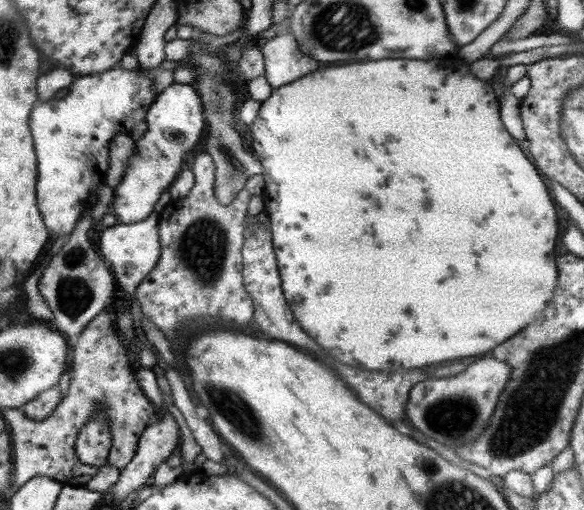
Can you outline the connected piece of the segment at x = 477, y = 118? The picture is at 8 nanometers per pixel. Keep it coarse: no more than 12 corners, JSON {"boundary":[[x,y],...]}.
{"boundary":[[467,63],[318,69],[252,152],[287,305],[393,373],[557,289]]}

